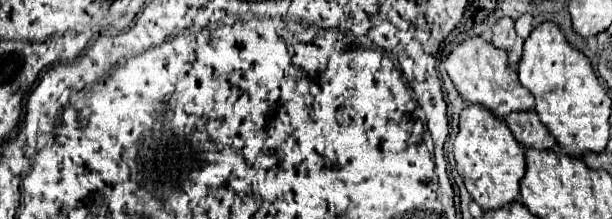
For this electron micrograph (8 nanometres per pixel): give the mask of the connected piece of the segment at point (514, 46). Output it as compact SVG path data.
M502 17L492 27L492 45L496 49L504 49L508 53L508 65L512 69L518 67L518 61L522 57L522 45L524 41L514 31L514 21L510 17Z

